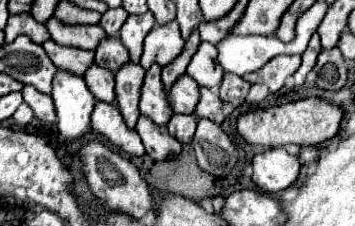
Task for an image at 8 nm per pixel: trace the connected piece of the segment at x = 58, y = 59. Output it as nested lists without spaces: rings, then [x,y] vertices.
[[[46,41],[46,45],[42,45],[48,53],[48,57],[52,59],[52,63],[68,73],[80,75],[84,77],[84,73],[88,71],[88,67],[94,63],[94,53],[90,51],[82,51],[82,49],[70,49],[70,47],[60,47],[54,41]]]

